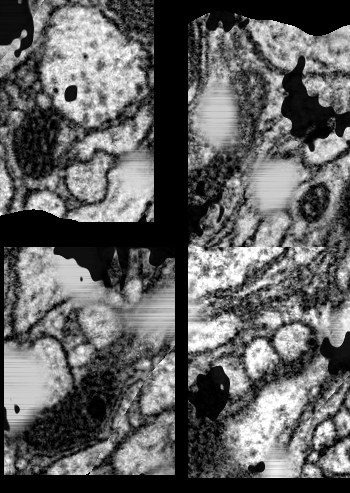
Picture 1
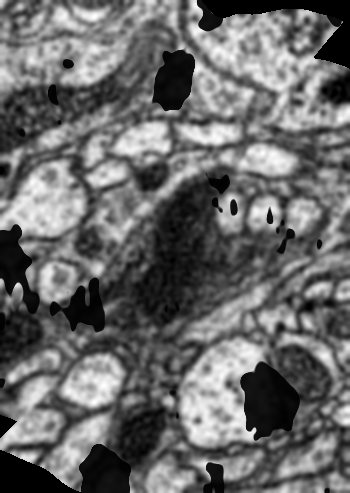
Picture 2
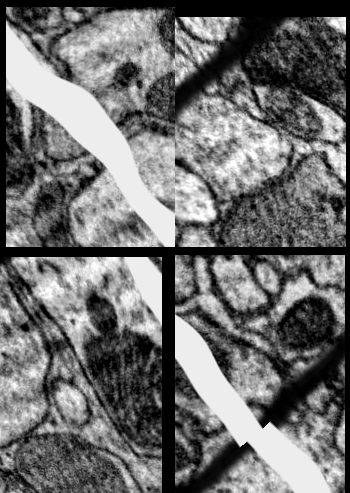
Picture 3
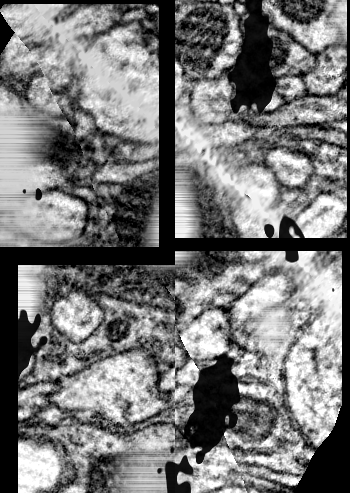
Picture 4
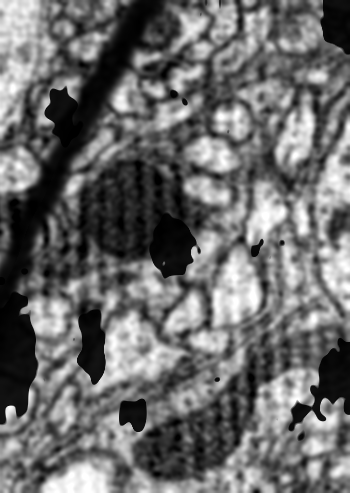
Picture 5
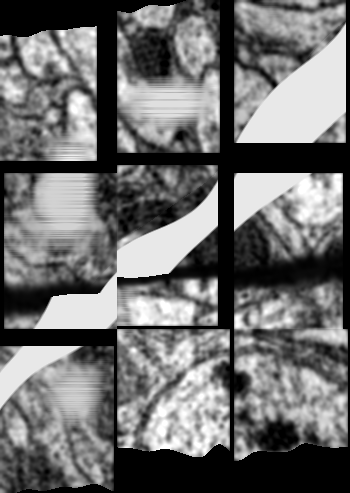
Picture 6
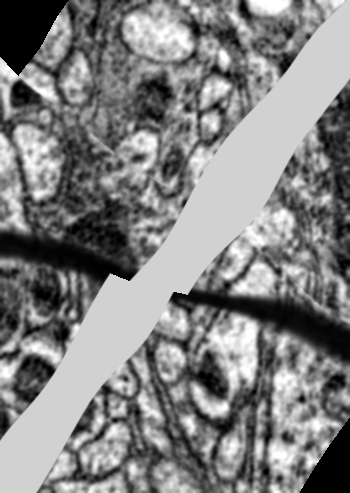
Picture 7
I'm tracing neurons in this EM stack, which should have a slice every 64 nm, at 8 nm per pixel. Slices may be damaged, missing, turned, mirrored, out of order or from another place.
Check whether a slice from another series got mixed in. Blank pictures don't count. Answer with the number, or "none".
3

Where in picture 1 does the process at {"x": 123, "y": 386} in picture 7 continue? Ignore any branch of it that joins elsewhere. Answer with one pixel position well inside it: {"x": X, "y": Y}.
{"x": 324, "y": 434}

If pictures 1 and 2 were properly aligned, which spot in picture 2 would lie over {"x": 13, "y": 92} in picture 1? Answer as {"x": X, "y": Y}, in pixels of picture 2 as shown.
{"x": 148, "y": 373}

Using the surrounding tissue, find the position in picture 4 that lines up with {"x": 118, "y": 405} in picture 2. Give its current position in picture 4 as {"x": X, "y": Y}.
{"x": 54, "y": 182}

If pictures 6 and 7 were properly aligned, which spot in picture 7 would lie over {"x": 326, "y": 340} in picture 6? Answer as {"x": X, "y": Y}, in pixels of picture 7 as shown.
{"x": 247, "y": 424}

